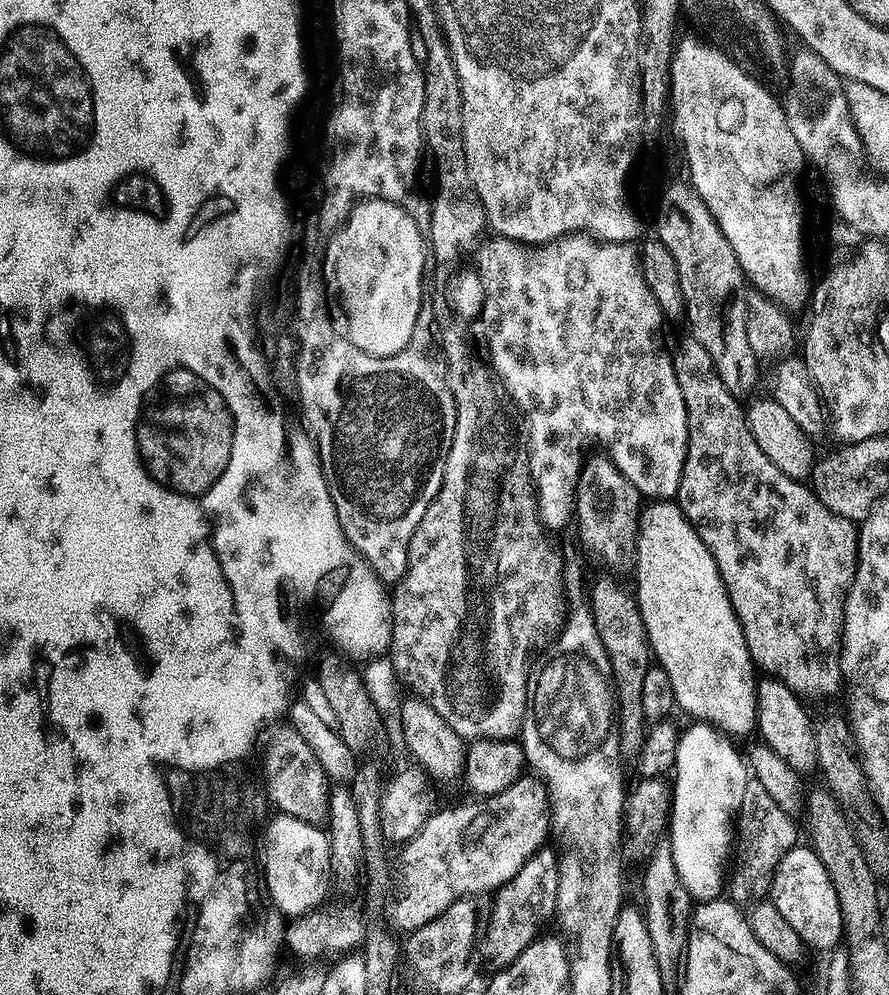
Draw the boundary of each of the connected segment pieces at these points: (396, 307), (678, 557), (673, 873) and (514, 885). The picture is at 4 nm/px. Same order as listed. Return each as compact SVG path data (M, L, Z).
M383 197L364 198L356 203L343 226L332 234L327 239L327 242L326 252L323 251L322 254L323 263L327 270L327 274L325 275L327 301L332 306L334 304L344 316L344 322L346 324L346 326L344 325L345 336L356 348L360 348L360 350L366 354L370 354L372 357L392 357L405 351L413 343L412 338L424 302L424 270L426 268L426 262L428 263L428 246L421 223L407 208L401 204L394 203L392 200L385 200Z
M667 499L648 502L643 505L640 513L640 528L636 531L635 552L636 588L634 587L634 595L637 608L641 612L642 622L645 624L645 634L648 635L648 647L651 648L651 655L654 657L655 663L660 665L661 668L664 668L666 674L670 676L670 683L673 686L674 698L676 699L675 707L679 711L684 711L686 715L692 716L688 718L691 718L693 721L710 724L713 728L719 728L721 732L732 738L735 738L735 736L744 736L750 730L752 732L756 728L757 685L756 676L752 674L752 672L754 673L752 655L746 646L744 631L734 614L734 608L728 597L726 586L718 574L718 566L714 562L710 550L702 542L702 538L698 538L694 526L686 518L686 514L680 509L679 504L673 502L671 499Z
M660 842L646 860L644 868L644 921L650 930L650 942L654 942L654 958L660 971L671 974L677 971L688 944L688 921L692 918L694 901L689 896L682 878L678 878L678 866L674 864L671 843Z
M551 846L539 848L531 858L514 874L510 882L495 893L496 902L492 908L492 918L488 924L488 933L483 933L484 952L496 963L496 966L507 966L537 939L544 919L555 917L556 899L559 884L558 852Z

